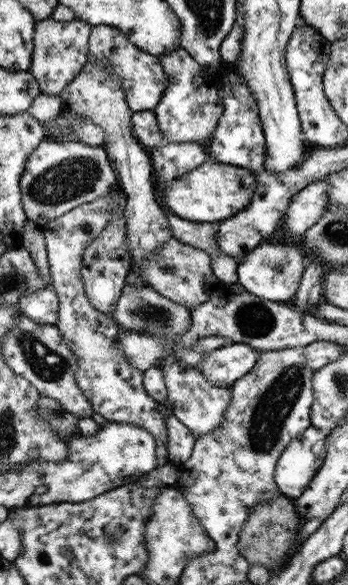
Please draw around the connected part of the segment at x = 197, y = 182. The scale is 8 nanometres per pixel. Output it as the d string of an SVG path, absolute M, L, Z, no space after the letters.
M206 162L179 180L165 183L163 196L167 210L175 217L191 222L219 224L249 206L255 186L256 173L251 169Z

